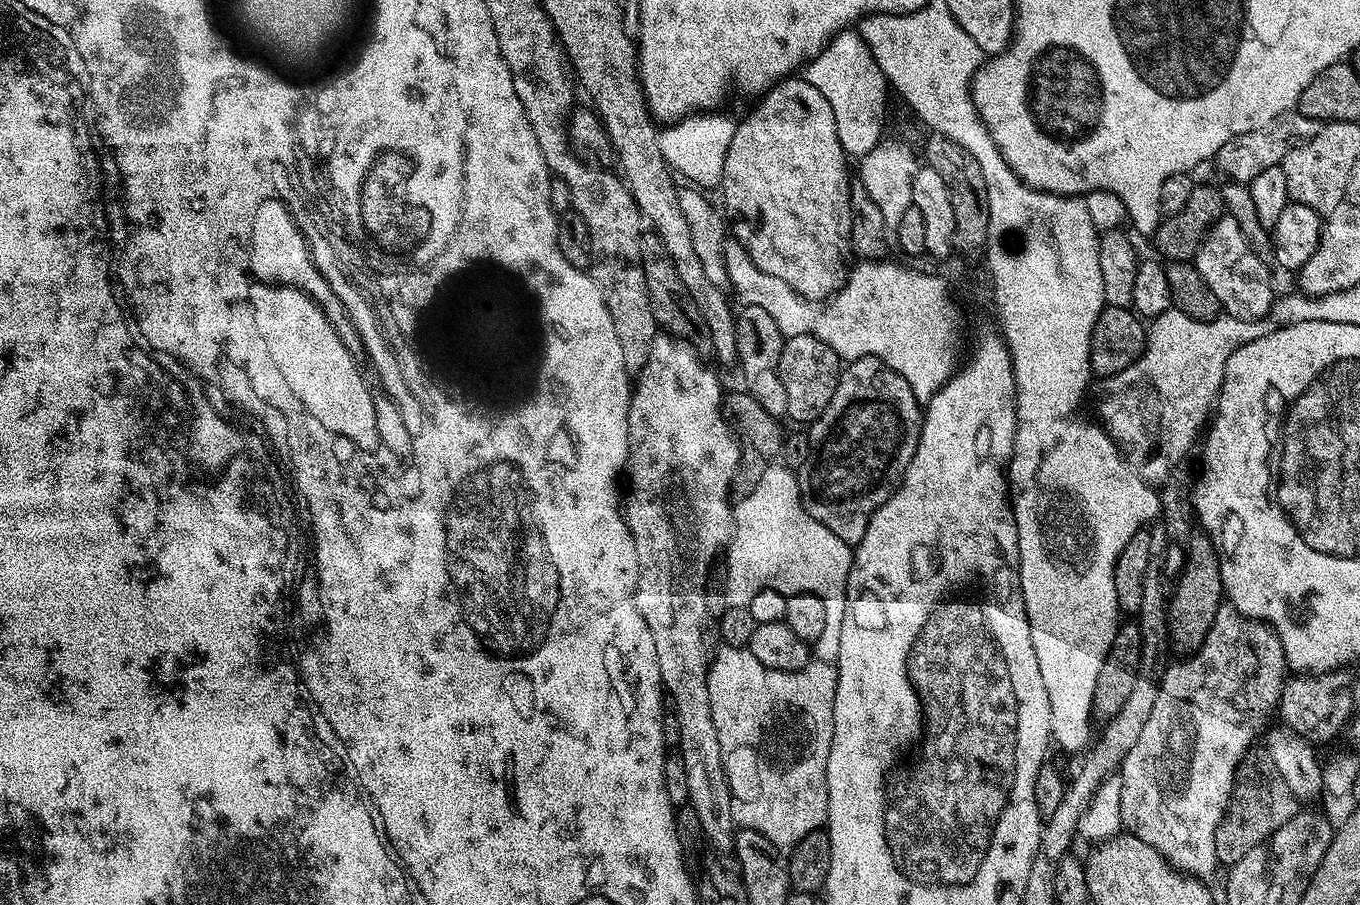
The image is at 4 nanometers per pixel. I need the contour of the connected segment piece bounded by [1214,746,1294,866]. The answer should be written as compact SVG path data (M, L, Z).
M1249 748L1236 771L1232 797L1218 826L1214 842L1217 861L1225 866L1237 864L1247 852L1270 838L1270 834L1274 834L1278 826L1285 824L1294 815L1292 804L1294 805L1294 797L1290 786L1286 786L1286 781L1283 780L1278 766L1274 766L1274 758L1270 758L1267 748Z

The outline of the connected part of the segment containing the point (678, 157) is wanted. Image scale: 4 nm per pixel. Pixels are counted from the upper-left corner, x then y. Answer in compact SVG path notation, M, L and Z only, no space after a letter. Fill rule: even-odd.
M716 110L689 114L683 120L677 120L675 124L665 127L658 138L662 158L669 169L677 177L685 176L689 185L701 190L719 189L724 183L726 150L730 150L730 138L734 138L737 121L728 116L719 116L720 114Z

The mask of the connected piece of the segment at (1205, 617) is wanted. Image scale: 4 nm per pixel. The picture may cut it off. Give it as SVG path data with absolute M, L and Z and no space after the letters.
M1196 530L1183 549L1183 563L1179 569L1180 577L1170 592L1168 602L1168 634L1171 643L1181 648L1181 653L1191 654L1202 646L1210 626L1214 626L1216 615L1225 599L1224 583L1220 573L1220 554L1216 544L1208 537L1207 532Z

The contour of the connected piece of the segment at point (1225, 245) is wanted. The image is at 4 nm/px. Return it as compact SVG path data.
M1227 214L1216 220L1204 234L1200 249L1196 251L1194 265L1206 287L1214 292L1223 311L1239 320L1262 320L1272 310L1272 276L1268 273L1269 265L1250 250L1246 234Z

